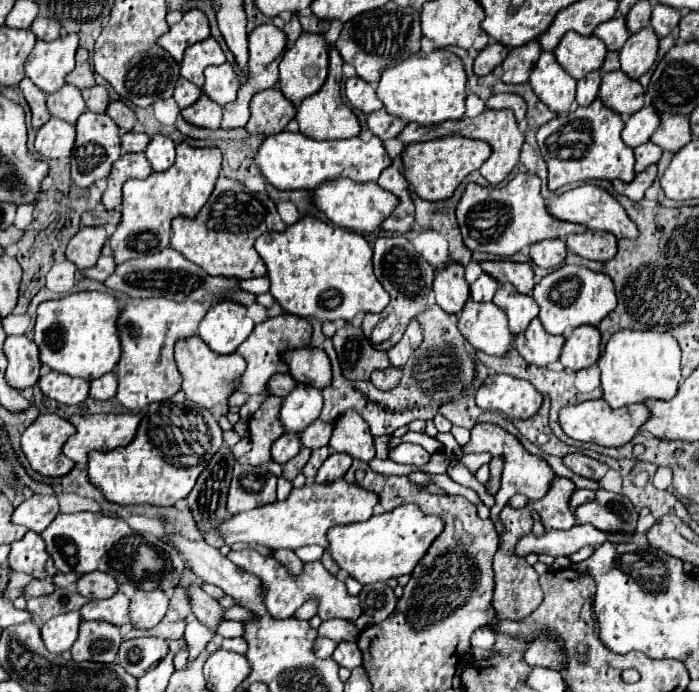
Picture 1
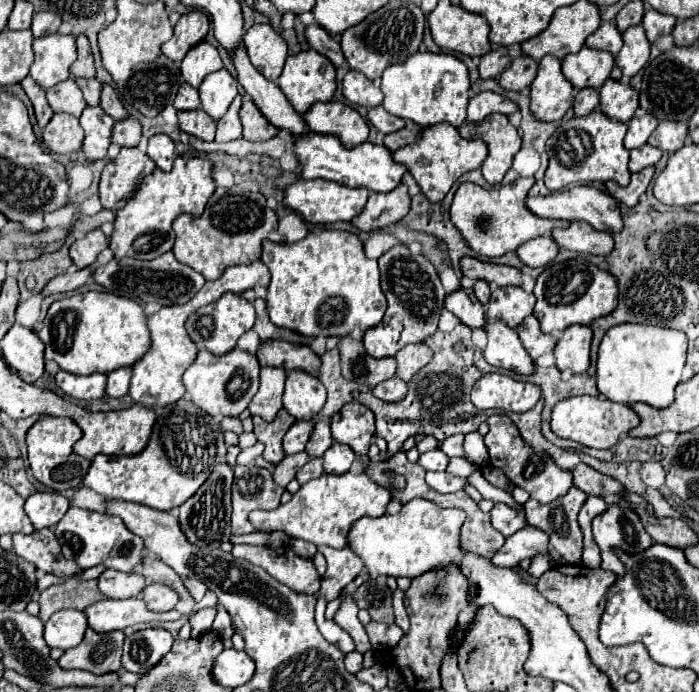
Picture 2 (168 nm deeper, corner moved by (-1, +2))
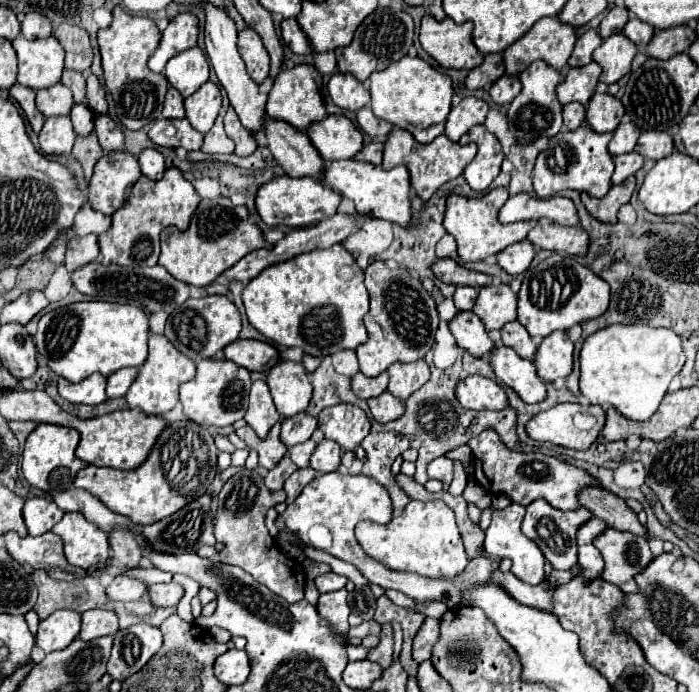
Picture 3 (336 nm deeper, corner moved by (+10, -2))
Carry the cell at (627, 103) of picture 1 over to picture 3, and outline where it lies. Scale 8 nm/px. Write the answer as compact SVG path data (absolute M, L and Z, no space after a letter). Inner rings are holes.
M594 94L586 108L586 122L596 132L614 132L624 114L624 106L610 94Z

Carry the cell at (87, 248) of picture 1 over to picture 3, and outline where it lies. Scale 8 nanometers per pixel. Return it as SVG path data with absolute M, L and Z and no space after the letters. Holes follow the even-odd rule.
M94 234L84 238L70 238L66 244L66 268L68 272L74 272L80 266L86 266L94 262L100 256L98 240Z

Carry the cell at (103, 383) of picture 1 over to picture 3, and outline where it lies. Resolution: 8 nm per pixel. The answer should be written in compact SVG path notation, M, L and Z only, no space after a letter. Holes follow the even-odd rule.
M122 368L120 372L114 372L110 378L108 378L108 384L106 384L106 392L110 398L120 398L128 392L130 384L136 380L136 374L138 374L138 368Z

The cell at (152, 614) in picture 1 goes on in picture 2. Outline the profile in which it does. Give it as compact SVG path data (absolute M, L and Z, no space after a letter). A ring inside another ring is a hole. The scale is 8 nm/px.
M149 584L143 588L143 602L147 606L147 610L151 612L167 612L173 610L177 604L177 596L171 588L167 588L165 584Z

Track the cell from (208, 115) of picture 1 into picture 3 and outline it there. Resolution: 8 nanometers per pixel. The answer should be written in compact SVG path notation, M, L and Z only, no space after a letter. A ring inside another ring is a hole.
M186 118L182 120L156 120L154 126L148 130L148 138L162 148L186 148L186 150L200 150L202 134L196 132Z

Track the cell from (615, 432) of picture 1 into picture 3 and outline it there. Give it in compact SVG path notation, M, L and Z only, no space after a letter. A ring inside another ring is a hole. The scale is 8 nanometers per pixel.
M558 404L550 410L544 410L532 420L526 422L526 432L532 440L552 442L556 446L586 450L600 436L604 428L606 414L600 406L582 406L582 404ZM576 414L586 414L594 418L594 424L586 428L578 428L574 424Z

